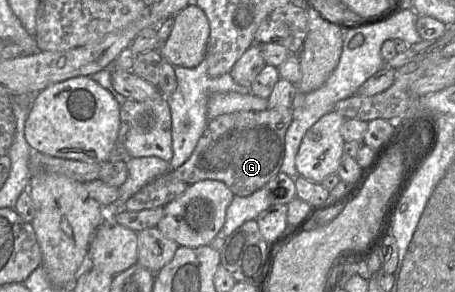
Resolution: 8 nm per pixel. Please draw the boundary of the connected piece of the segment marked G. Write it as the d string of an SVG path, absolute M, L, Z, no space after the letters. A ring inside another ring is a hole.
M292 107L220 115L208 121L191 156L182 166L171 170L171 174L187 185L217 180L226 184L234 195L249 196L279 173L285 155L285 135L292 120Z

